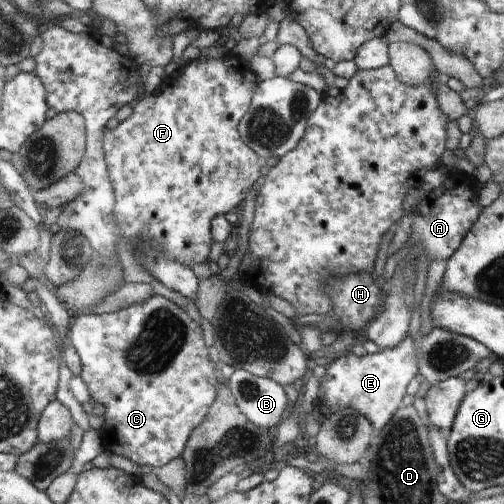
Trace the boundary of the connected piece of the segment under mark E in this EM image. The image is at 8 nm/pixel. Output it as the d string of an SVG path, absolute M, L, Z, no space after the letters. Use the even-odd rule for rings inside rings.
M410 334L392 350L381 350L375 354L357 356L354 353L337 358L327 368L320 382L322 399L319 403L330 412L352 408L361 412L373 424L373 432L380 432L394 418L394 412L401 407L406 394L406 386L414 377L418 377L420 365L416 346Z

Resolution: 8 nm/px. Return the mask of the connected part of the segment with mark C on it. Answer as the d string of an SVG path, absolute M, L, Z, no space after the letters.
M152 294L148 300L140 302L140 304L132 304L128 308L122 308L116 312L106 314L92 314L78 316L72 324L72 328L68 331L66 344L74 346L78 356L80 357L81 372L80 376L88 388L88 394L94 403L99 403L105 408L102 415L104 418L103 425L97 430L99 436L103 439L106 452L115 455L123 456L128 460L144 466L146 464L153 468L165 467L171 460L181 456L182 451L188 446L188 438L208 414L211 404L218 400L218 361L221 353L218 351L218 346L214 343L214 339L209 333L209 327L203 327L198 324L198 320L194 320L194 316L190 316L190 312L186 312L186 308L182 308L182 304L175 304L166 299L162 295Z

